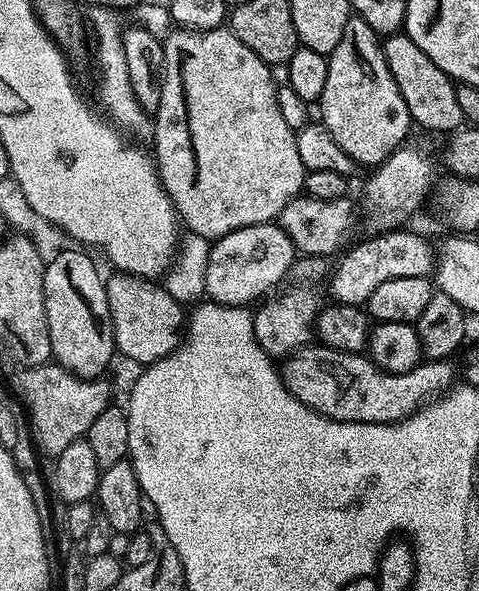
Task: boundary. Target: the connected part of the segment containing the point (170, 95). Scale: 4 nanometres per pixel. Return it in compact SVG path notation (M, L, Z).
M223 25L211 31L183 31L181 29L171 30L170 36L163 42L164 49L164 89L160 93L160 105L153 116L154 137L152 140L153 158L156 160L158 175L162 178L162 187L165 188L170 200L174 203L179 220L184 224L187 232L199 235L208 240L216 240L232 233L241 227L248 225L260 225L277 220L279 213L288 205L288 201L299 198L306 186L306 166L300 161L300 153L296 153L295 128L289 127L280 114L278 104L278 87L270 76L271 64L260 61L240 37L236 37L230 31L229 26Z

